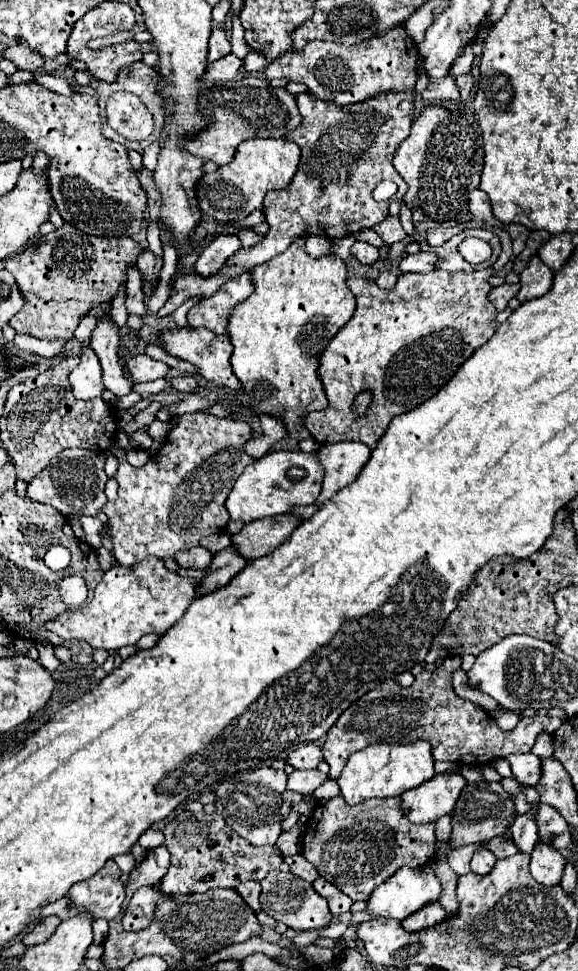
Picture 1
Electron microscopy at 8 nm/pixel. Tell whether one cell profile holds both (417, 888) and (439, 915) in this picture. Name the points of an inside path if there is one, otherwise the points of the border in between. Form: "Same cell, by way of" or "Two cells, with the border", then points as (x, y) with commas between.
Two cells, with the border (401, 921), (405, 920), (407, 916), (413, 915), (417, 910), (421, 910), (427, 904), (439, 901)

